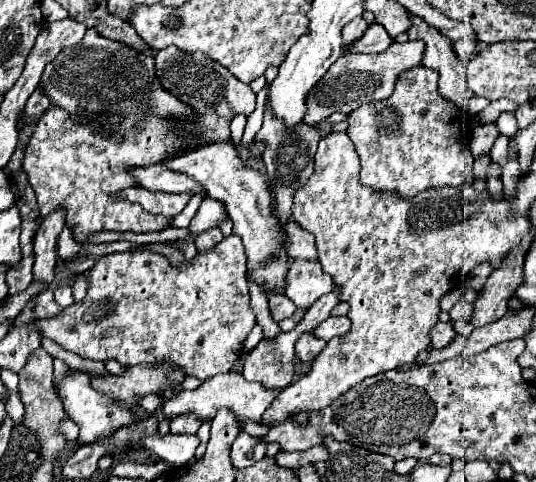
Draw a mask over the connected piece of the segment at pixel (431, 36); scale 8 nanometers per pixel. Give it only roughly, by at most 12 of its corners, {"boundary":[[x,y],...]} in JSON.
{"boundary":[[413,16],[409,40],[423,40],[421,64],[439,72],[439,90],[467,108],[475,96],[451,40]]}

